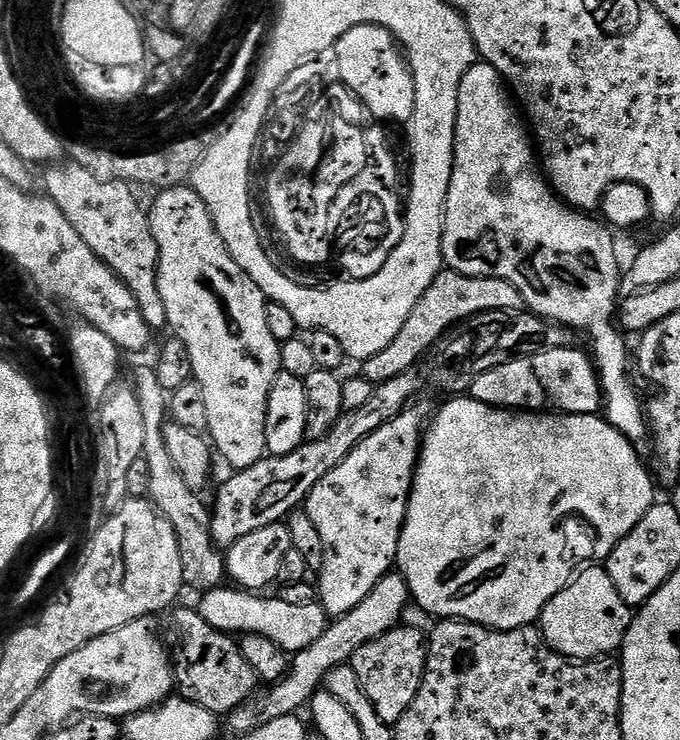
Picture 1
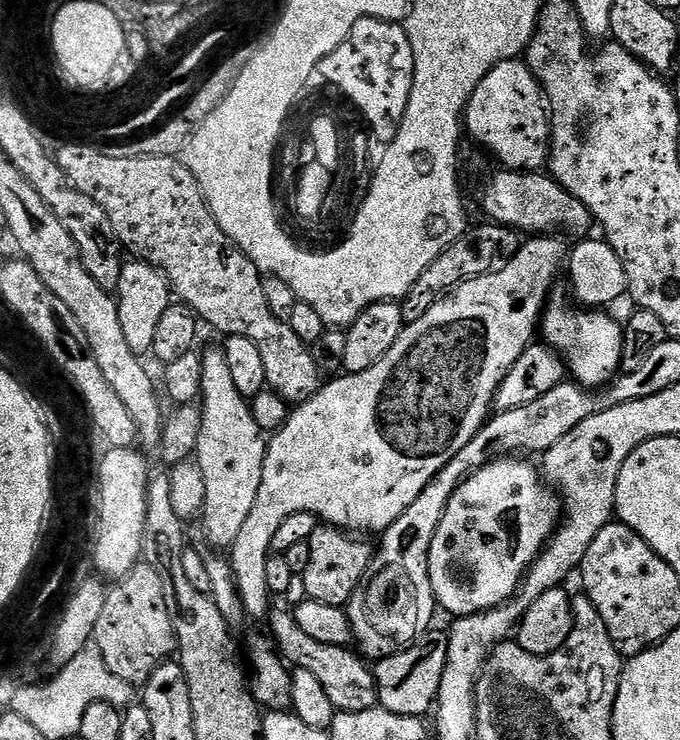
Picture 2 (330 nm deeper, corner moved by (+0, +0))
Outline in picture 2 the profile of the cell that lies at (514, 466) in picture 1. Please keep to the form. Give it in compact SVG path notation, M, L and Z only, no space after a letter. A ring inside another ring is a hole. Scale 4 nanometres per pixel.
M501 458L465 478L454 490L430 546L430 582L441 609L453 617L473 616L496 608L516 594L529 566L544 551L562 516L562 501L542 483L541 473L524 458Z

